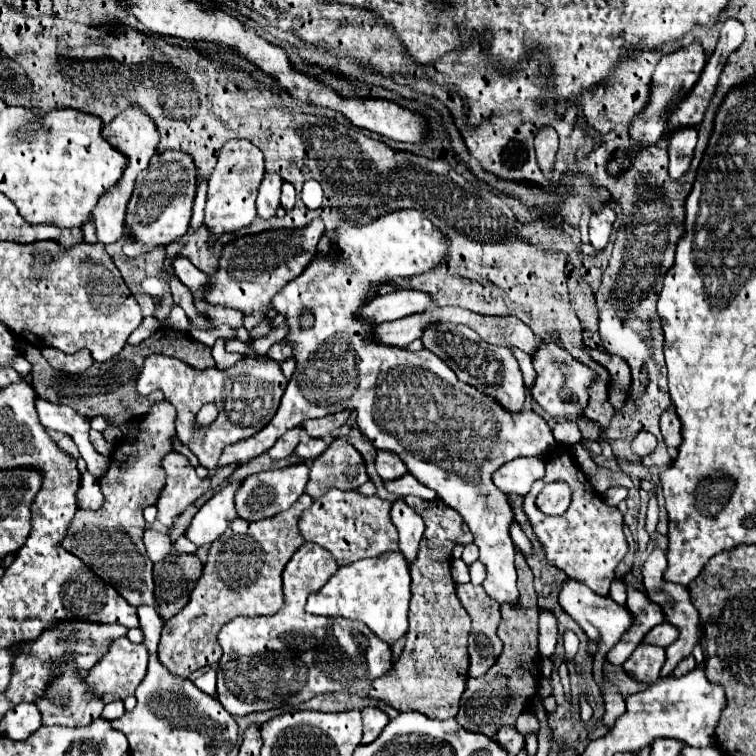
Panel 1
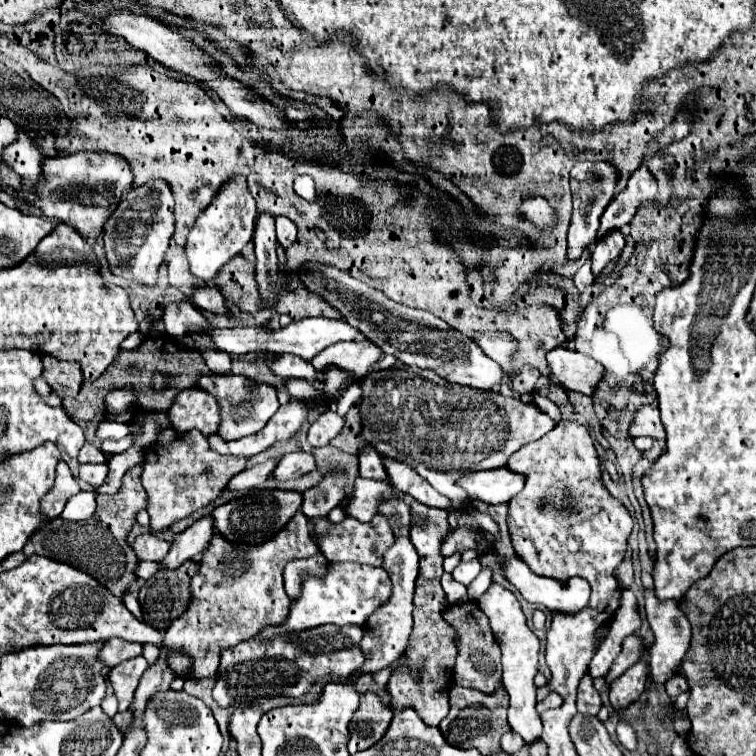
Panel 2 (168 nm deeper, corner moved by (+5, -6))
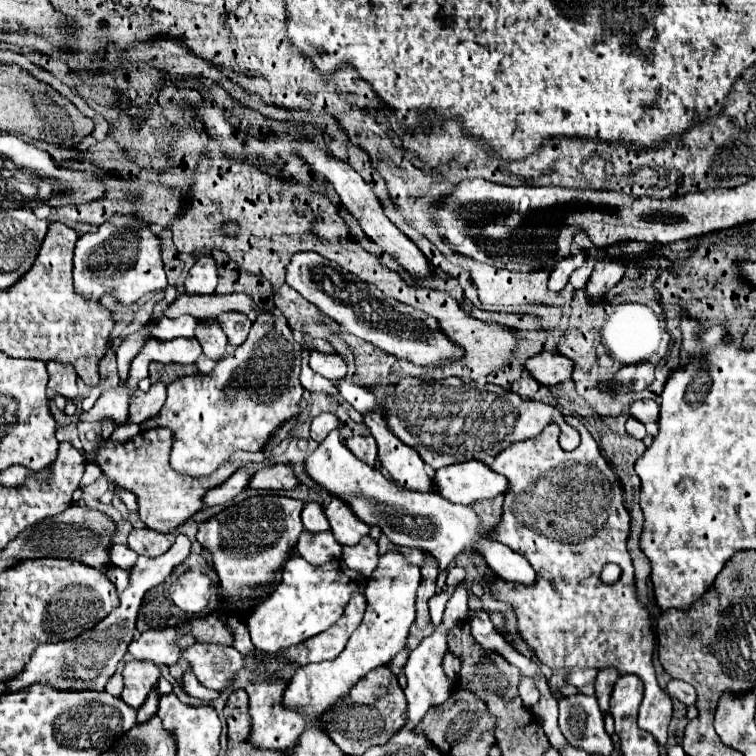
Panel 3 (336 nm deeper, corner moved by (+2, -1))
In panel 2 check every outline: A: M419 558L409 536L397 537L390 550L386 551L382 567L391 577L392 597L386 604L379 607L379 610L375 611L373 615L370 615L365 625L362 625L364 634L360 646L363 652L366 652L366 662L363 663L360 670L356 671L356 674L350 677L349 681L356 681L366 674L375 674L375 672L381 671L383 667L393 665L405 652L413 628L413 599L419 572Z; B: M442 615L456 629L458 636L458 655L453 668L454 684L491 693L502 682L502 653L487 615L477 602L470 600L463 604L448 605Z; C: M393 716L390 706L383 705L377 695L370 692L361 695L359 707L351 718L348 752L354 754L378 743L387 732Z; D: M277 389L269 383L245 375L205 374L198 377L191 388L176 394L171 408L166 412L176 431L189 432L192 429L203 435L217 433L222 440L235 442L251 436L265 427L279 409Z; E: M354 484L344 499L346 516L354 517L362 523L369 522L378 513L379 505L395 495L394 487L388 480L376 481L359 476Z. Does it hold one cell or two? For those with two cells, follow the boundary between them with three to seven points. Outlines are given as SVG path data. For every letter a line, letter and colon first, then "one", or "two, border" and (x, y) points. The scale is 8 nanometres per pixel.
A: one
B: one
C: one
D: two, border (193, 386), (205, 390), (217, 401), (220, 419), (216, 432)
E: one

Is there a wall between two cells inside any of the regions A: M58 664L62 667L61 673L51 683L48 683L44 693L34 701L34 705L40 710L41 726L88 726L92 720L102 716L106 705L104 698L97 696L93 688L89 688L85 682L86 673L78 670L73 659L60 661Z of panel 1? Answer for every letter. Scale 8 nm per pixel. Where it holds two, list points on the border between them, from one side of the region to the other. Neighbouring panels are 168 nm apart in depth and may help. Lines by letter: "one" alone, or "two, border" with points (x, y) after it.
A: one

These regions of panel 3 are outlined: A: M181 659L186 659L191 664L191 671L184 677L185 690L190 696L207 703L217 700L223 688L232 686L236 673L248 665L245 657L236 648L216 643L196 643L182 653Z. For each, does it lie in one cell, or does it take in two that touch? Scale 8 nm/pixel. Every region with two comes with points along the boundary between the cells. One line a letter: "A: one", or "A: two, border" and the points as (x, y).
A: two, border (190, 671), (206, 687), (216, 689), (219, 692)

